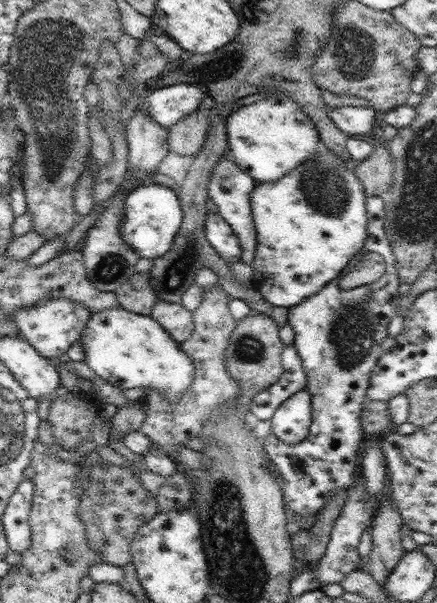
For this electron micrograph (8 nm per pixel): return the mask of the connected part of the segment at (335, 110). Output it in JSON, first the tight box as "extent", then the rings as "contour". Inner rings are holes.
{"extent":[327,107,380,135],"contour":[[[327,107],[329,117],[347,135],[367,135],[377,131],[380,115],[371,107]]]}

